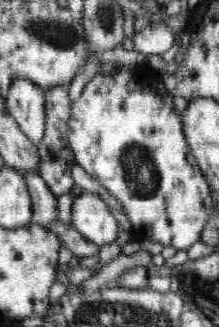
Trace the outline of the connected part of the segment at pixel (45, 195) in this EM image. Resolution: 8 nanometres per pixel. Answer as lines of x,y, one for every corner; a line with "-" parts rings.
20,171
26,178
28,190
30,190
30,199
32,200
33,223
38,223
46,229
50,227
50,223
58,216
57,199
52,190
48,188
48,184
39,173
28,173

